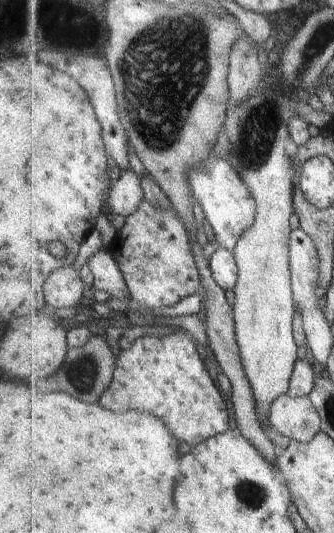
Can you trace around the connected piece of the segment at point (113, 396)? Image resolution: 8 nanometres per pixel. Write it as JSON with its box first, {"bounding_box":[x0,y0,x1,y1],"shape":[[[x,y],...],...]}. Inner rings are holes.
{"bounding_box":[102,326,230,446],"shape":[[[152,326],[144,333],[138,334],[129,349],[122,349],[117,357],[117,369],[110,388],[102,395],[102,406],[114,412],[130,410],[130,408],[148,408],[168,428],[180,442],[192,446],[200,444],[213,436],[218,436],[230,430],[230,414],[222,392],[212,382],[203,358],[198,354],[198,346],[186,336],[184,330],[172,331],[168,326]]]}

